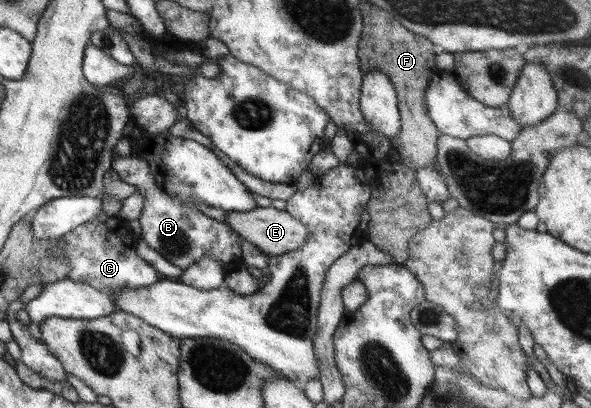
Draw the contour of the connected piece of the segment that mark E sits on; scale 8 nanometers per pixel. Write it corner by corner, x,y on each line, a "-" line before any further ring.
272,205
257,206
249,212
227,212
226,221
223,222
243,239
250,241
259,250
270,256
283,255
293,249
303,247
307,241
310,230
299,219
292,217
286,210
278,211

